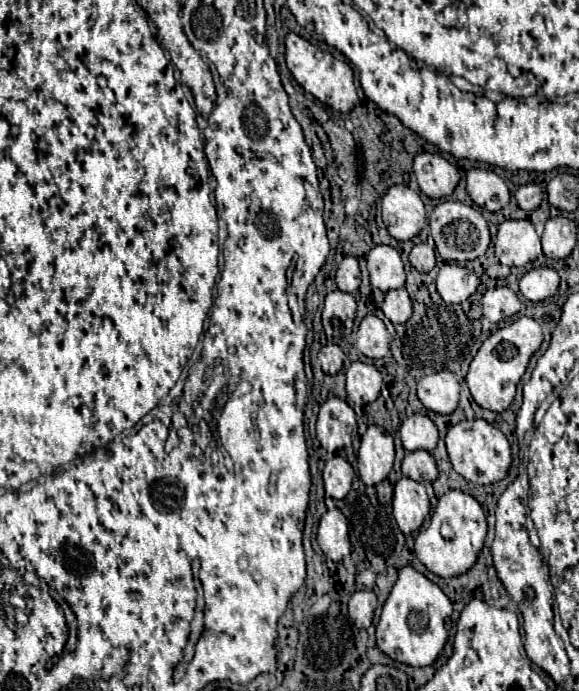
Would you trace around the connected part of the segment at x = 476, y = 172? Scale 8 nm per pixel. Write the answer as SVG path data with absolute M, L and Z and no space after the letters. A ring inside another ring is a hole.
M472 168L466 176L466 182L468 194L474 200L474 204L488 212L498 212L510 202L510 190L506 182L492 170Z

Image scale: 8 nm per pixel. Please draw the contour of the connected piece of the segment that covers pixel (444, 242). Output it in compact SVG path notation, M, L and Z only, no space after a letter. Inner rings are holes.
M454 200L440 202L432 210L430 230L432 230L432 238L434 238L438 254L448 262L468 262L468 260L480 258L484 256L490 244L490 230L488 230L488 222L484 220L484 216L474 206L466 206Z

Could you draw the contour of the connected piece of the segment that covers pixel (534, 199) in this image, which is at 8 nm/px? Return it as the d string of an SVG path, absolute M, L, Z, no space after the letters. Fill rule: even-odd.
M526 184L516 190L516 202L522 210L536 210L542 202L542 190L536 184Z

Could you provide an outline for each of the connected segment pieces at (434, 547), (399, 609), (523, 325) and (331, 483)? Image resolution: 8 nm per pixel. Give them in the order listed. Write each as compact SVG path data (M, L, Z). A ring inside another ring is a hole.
M450 490L438 498L438 506L432 514L432 522L426 530L422 530L418 534L414 552L416 552L418 560L436 576L454 578L454 576L466 574L474 566L474 562L484 546L484 538L486 538L486 514L484 514L482 506L478 504L478 500L460 490ZM442 522L448 522L452 526L452 530L456 534L456 538L452 542L442 538L442 534L440 534Z
M404 566L398 580L382 606L382 616L376 626L376 644L392 660L408 666L430 666L438 660L448 640L452 604L446 594L412 566Z
M526 316L496 330L494 334L490 334L482 342L482 346L480 346L478 354L474 356L474 360L470 362L470 370L466 374L466 382L472 392L474 402L486 410L504 412L512 404L516 386L518 386L522 374L526 372L526 366L528 366L532 354L540 348L540 344L542 344L542 328L536 320L526 318Z
M336 456L336 458L328 460L322 474L324 474L326 494L330 498L340 500L340 498L344 498L350 492L352 480L354 480L354 470L352 470L352 466L344 458Z

